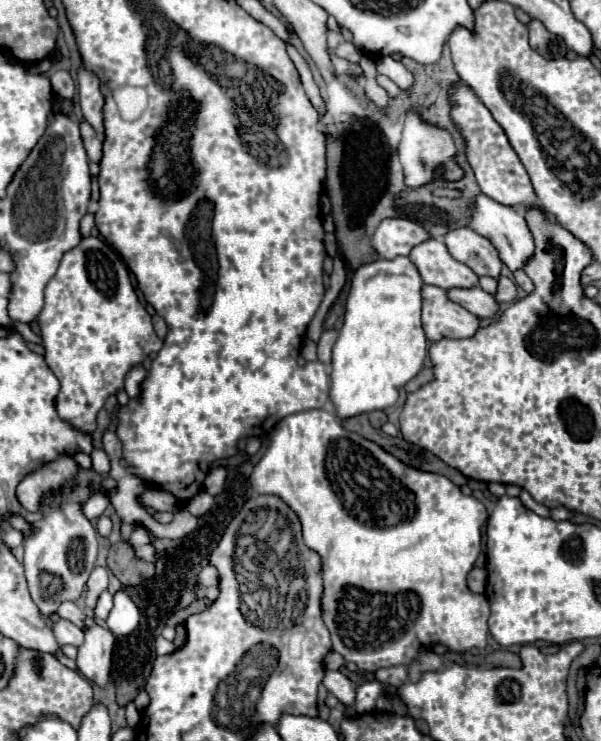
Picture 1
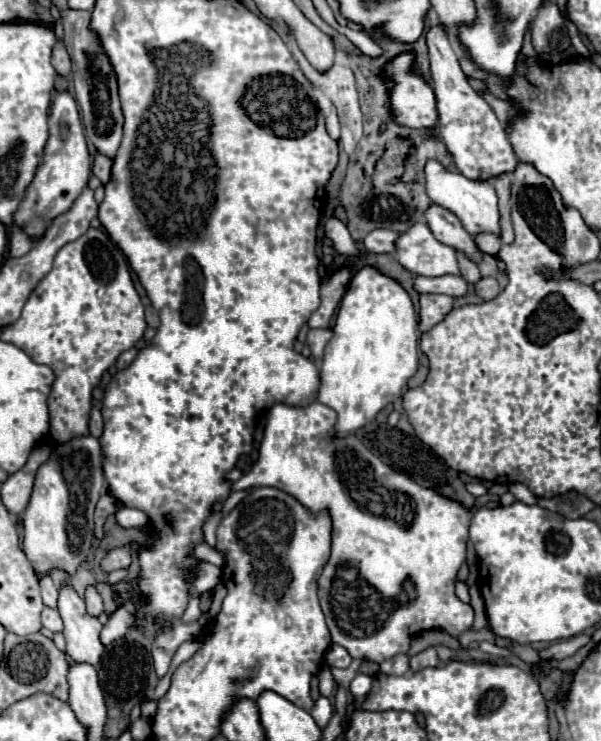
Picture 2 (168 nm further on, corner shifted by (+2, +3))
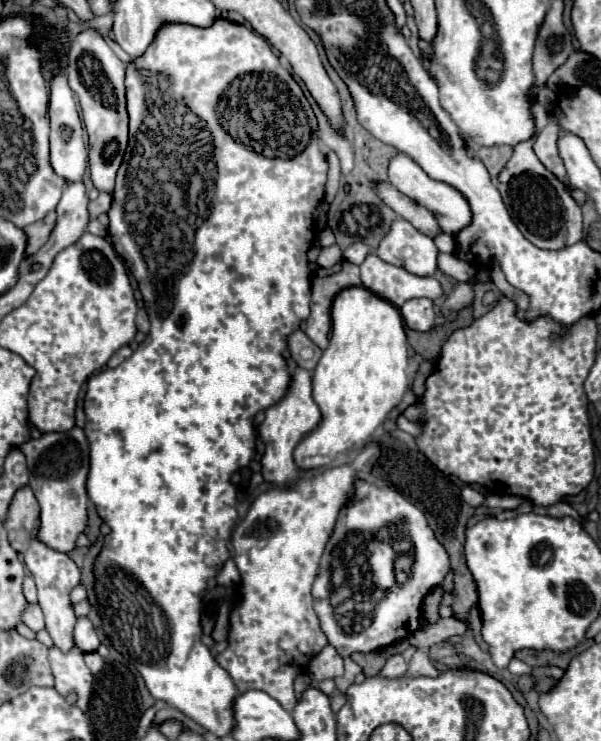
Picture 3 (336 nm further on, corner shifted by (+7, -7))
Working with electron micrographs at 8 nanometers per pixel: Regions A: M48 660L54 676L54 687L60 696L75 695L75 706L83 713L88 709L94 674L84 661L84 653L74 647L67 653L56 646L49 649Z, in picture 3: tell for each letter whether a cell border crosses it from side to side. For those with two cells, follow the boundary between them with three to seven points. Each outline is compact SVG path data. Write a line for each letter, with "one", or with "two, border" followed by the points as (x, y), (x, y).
A: one

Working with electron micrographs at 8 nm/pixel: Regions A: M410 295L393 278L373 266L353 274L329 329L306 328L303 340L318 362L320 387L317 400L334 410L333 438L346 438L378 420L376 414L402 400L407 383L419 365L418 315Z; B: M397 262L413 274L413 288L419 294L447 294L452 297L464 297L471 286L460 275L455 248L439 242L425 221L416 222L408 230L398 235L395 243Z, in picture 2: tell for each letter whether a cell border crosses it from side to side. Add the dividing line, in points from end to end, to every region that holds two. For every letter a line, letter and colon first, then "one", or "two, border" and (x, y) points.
A: two, border (332, 328), (332, 335), (325, 343), (319, 363)
B: two, border (413, 275), (432, 276), (444, 273), (459, 275)

